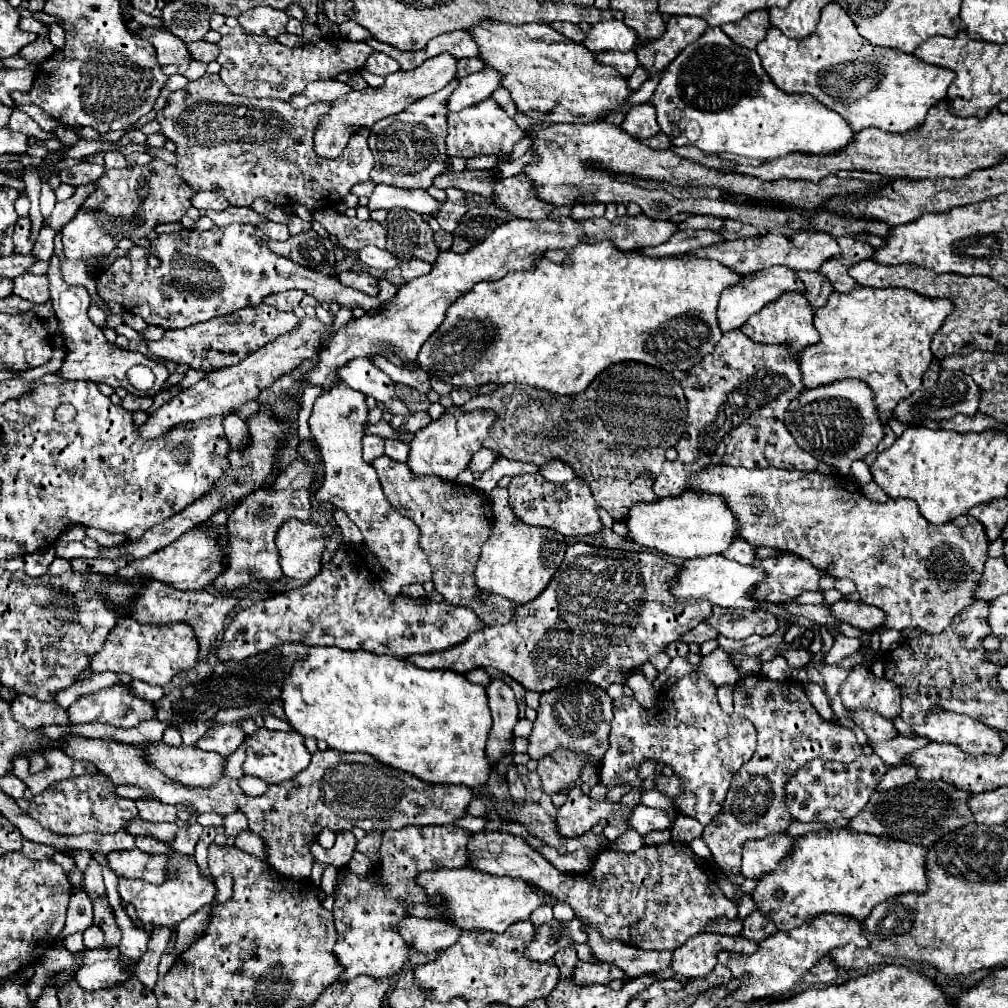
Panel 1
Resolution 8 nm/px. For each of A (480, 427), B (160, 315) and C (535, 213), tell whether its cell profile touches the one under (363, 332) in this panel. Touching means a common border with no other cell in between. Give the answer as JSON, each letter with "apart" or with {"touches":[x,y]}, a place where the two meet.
{"A":"apart","B":{"touches":[375,311]},"C":{"touches":[531,219]}}

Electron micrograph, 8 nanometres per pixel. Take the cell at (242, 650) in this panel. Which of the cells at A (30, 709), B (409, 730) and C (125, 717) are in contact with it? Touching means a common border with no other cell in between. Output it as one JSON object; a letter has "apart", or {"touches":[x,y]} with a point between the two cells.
{"A":"apart","B":{"touches":[360,650]},"C":"apart"}

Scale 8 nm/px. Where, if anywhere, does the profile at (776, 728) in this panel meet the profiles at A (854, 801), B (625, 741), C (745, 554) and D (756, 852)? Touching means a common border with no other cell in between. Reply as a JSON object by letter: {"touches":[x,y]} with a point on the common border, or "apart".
{"A":{"touches":[806,763]},"B":{"touches":[755,731]},"C":"apart","D":{"touches":[752,839]}}

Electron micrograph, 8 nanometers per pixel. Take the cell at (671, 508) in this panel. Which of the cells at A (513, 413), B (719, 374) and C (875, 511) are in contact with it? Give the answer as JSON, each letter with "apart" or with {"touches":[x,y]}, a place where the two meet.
{"A":{"touches":[638,503]},"B":{"touches":[673,495]},"C":{"touches":[725,503]}}

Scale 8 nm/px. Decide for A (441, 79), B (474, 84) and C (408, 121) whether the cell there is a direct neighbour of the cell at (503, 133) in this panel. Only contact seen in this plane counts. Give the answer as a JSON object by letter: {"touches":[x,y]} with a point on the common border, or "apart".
{"A":"apart","B":{"touches":[470,105]},"C":{"touches":[446,135]}}

